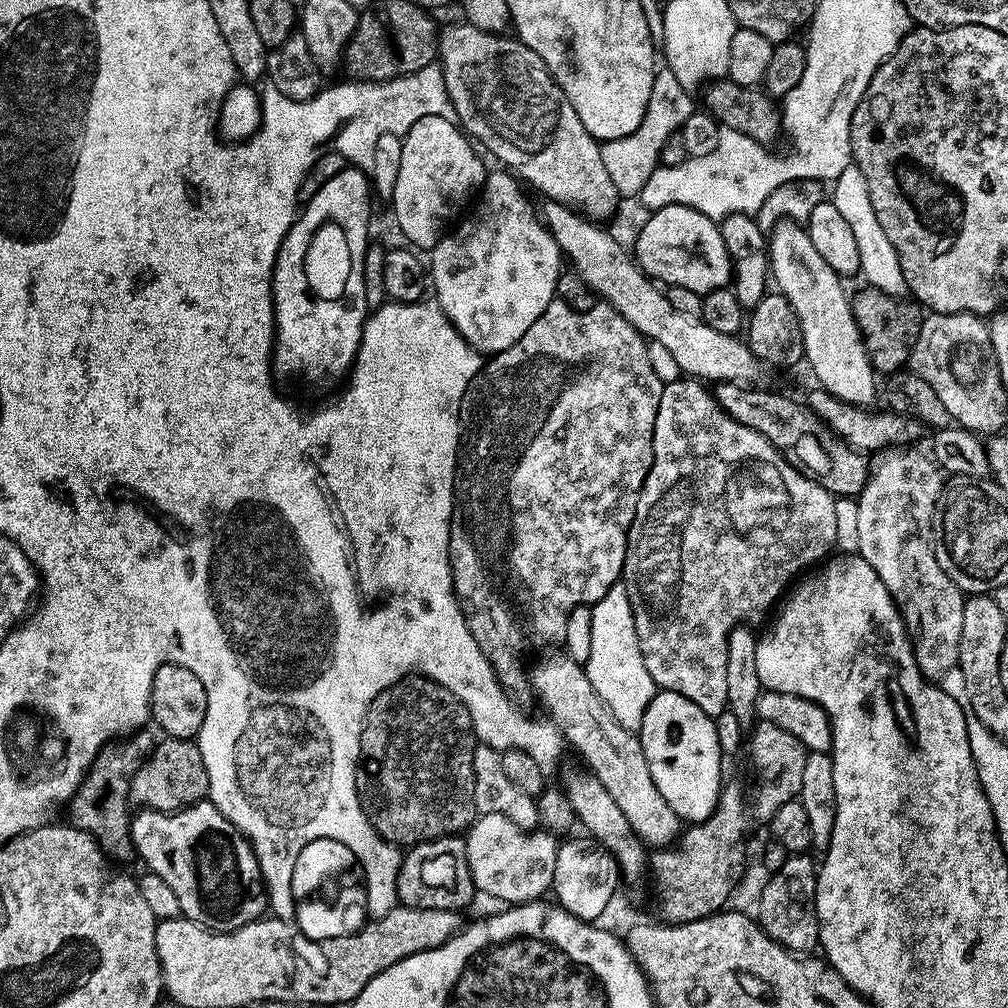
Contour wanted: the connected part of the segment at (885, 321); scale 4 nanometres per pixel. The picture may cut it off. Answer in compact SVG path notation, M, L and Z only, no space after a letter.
M864 286L857 296L855 293L851 297L851 301L852 313L873 369L880 374L901 371L914 350L914 342L918 342L920 327L924 325L921 305L908 298L891 296L871 286Z

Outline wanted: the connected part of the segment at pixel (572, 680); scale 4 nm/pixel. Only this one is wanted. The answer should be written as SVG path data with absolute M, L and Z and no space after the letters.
M563 651L544 656L530 668L530 688L540 699L556 729L565 741L585 760L587 771L610 790L610 798L618 802L618 810L626 814L626 822L648 846L668 846L681 835L682 821L670 810L666 798L658 794L654 778L650 778L650 766L646 766L646 754L636 732L627 732L608 712L598 698L594 686L590 686L587 671L575 664Z

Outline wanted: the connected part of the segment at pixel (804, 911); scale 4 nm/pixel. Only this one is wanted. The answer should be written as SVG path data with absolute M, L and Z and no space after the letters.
M790 854L782 862L782 870L767 877L760 892L760 905L754 911L755 919L768 937L784 948L797 954L812 954L820 942L818 918L816 917L817 861L808 854Z

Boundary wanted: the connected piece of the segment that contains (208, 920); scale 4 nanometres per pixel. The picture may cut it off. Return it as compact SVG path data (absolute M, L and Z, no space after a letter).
M199 800L174 813L151 810L137 813L130 820L135 855L144 859L143 867L147 871L158 874L158 878L162 878L162 882L168 883L170 890L174 890L183 919L192 920L212 932L233 932L265 915L268 894L252 845L248 837L238 831L211 800Z

